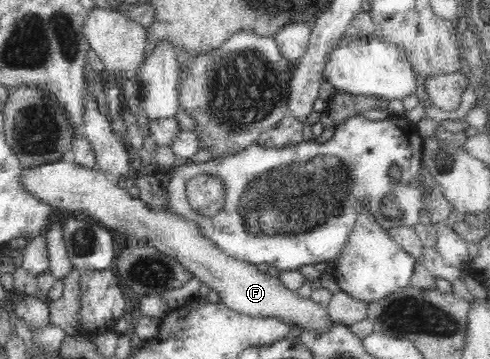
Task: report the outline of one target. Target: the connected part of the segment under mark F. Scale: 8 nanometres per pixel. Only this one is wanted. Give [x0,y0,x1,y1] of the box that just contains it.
[18,157,333,336]

